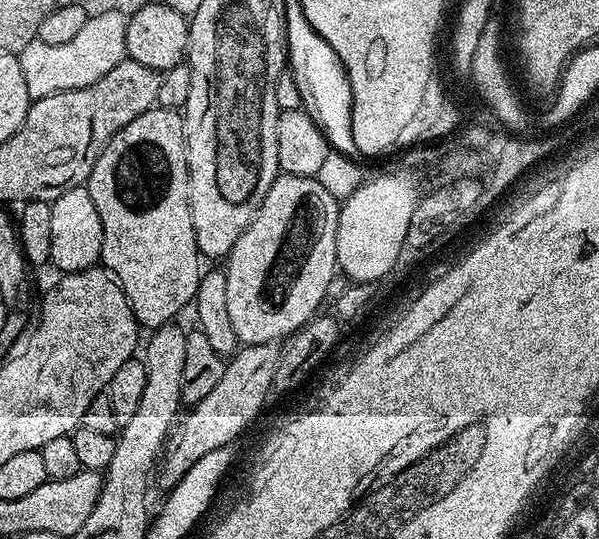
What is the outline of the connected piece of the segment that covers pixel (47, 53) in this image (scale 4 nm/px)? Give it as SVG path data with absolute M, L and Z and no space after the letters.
M100 12L97 16L96 13L89 15L86 26L82 26L80 33L70 42L50 46L41 40L31 40L18 53L29 101L41 100L62 90L78 90L82 86L90 86L90 82L98 82L102 74L110 74L110 70L127 57L127 29L125 13Z

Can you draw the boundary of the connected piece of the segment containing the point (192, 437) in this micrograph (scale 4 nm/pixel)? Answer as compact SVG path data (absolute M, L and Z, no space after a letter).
M245 344L225 363L218 386L214 386L214 390L210 390L202 402L194 405L189 411L192 413L188 417L185 415L168 437L158 464L158 476L160 472L160 484L164 490L175 487L186 472L210 451L236 442L255 422L256 415L268 400L268 391L271 393L276 383L280 354L281 349L276 344Z

